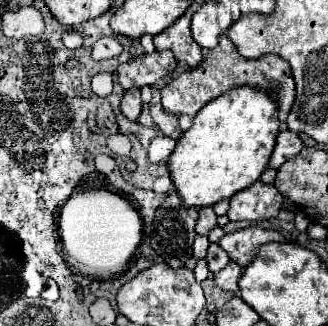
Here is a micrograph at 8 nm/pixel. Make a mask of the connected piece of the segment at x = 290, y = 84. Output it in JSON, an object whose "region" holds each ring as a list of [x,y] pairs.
{"region":[[[220,35],[214,51],[216,51],[214,59],[212,59],[212,55],[208,55],[206,61],[202,61],[198,67],[180,73],[176,79],[172,79],[168,85],[164,85],[164,89],[162,89],[164,111],[174,113],[174,115],[194,117],[208,101],[216,99],[218,95],[226,93],[228,89],[232,89],[236,85],[252,85],[252,87],[264,89],[268,95],[272,95],[278,101],[278,119],[284,121],[288,117],[288,111],[292,109],[292,103],[296,97],[296,83],[294,83],[292,71],[284,59],[280,59],[276,55],[262,55],[256,59],[246,59],[236,51],[236,47],[228,39],[228,35]]]}

